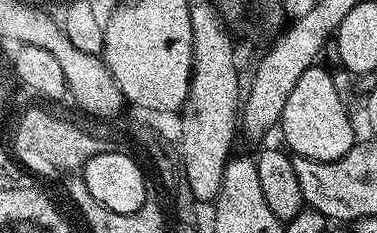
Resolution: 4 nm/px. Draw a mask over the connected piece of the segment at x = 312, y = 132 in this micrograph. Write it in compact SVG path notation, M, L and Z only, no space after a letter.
M319 63L312 65L309 71L305 71L305 75L301 75L301 79L297 79L293 91L289 91L289 99L285 99L285 111L278 128L283 129L282 144L294 156L314 161L336 161L357 144L357 136L351 126L345 100L337 95L333 85L332 70L322 69L321 66Z

